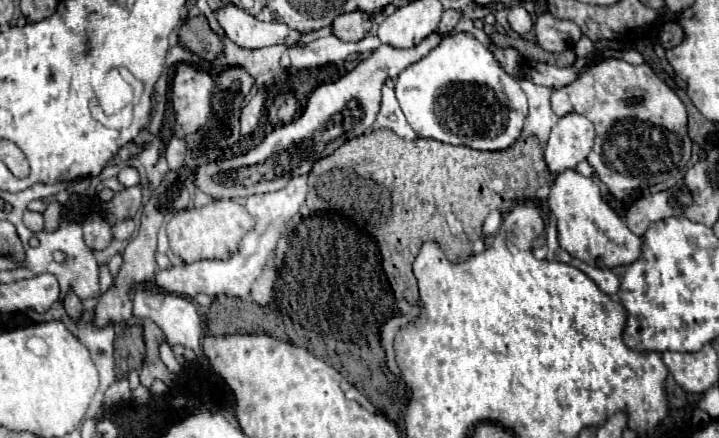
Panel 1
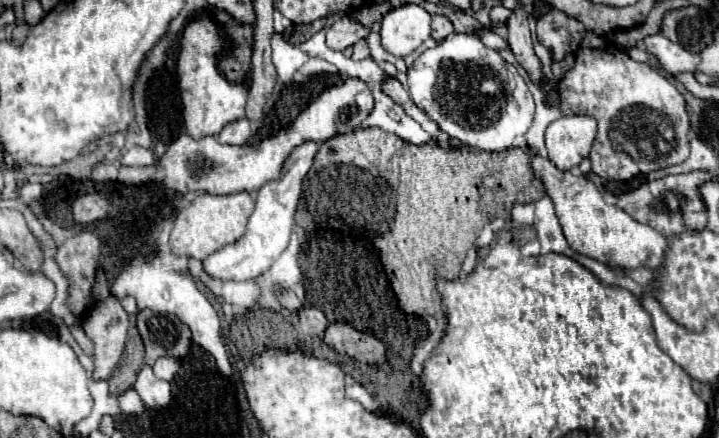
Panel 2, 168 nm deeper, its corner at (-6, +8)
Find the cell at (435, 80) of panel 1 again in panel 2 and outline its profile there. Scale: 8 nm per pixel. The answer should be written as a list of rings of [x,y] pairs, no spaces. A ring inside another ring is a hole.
[[[454,32],[434,48],[422,52],[420,58],[408,68],[408,90],[414,104],[424,114],[428,114],[430,120],[434,120],[450,138],[480,150],[504,152],[512,148],[522,140],[522,136],[528,132],[534,120],[534,98],[518,70],[512,64],[508,64],[496,50],[486,48],[480,38],[468,34]]]

